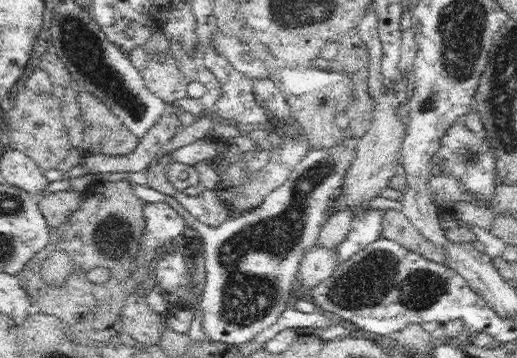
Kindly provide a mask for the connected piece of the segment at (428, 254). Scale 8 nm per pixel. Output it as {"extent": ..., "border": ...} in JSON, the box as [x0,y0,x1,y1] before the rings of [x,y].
{"extent":[380,211,447,266],"border":[[[402,211],[385,212],[380,237],[393,240],[412,252],[421,253],[423,258],[431,262],[447,266],[446,250],[423,238]]]}

